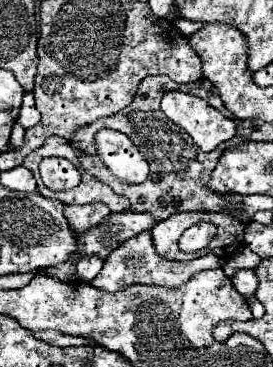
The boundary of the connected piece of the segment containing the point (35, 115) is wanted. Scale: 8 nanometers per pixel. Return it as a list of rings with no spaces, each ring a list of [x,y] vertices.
[[[26,93],[22,107],[20,107],[20,113],[18,113],[18,123],[28,129],[28,127],[34,127],[38,121],[40,121],[40,113],[34,107],[34,95]]]

